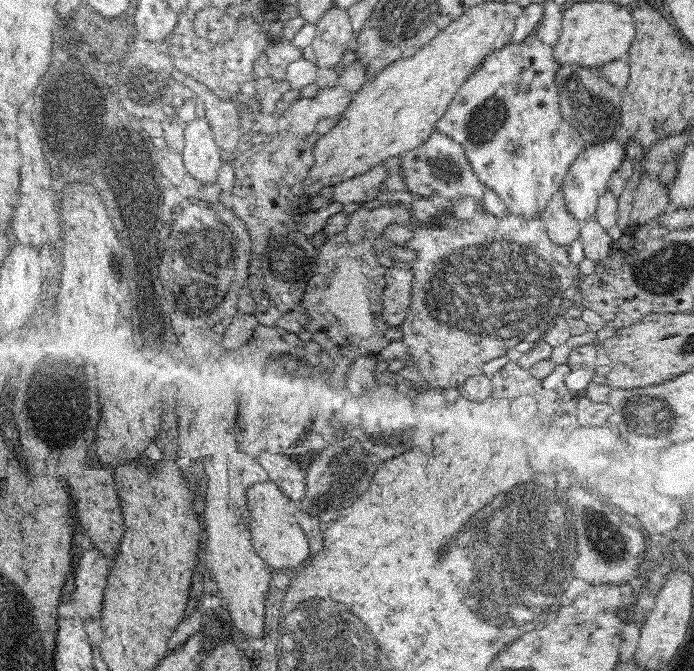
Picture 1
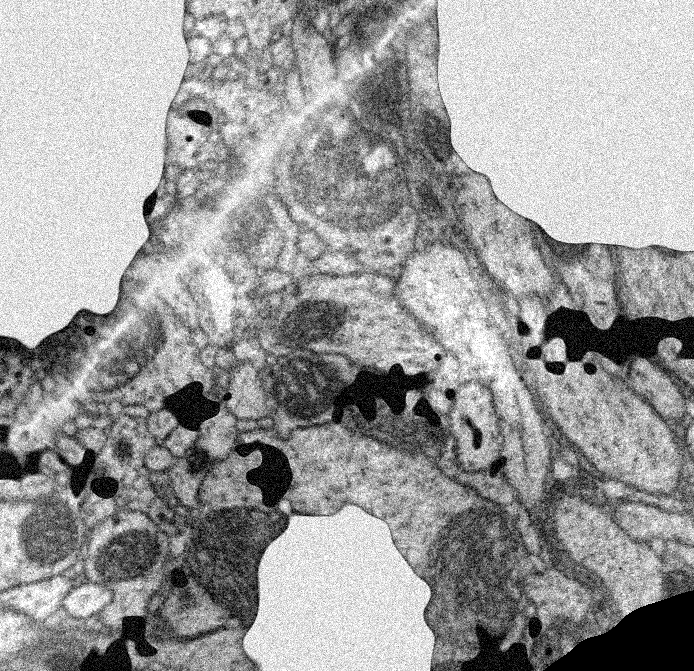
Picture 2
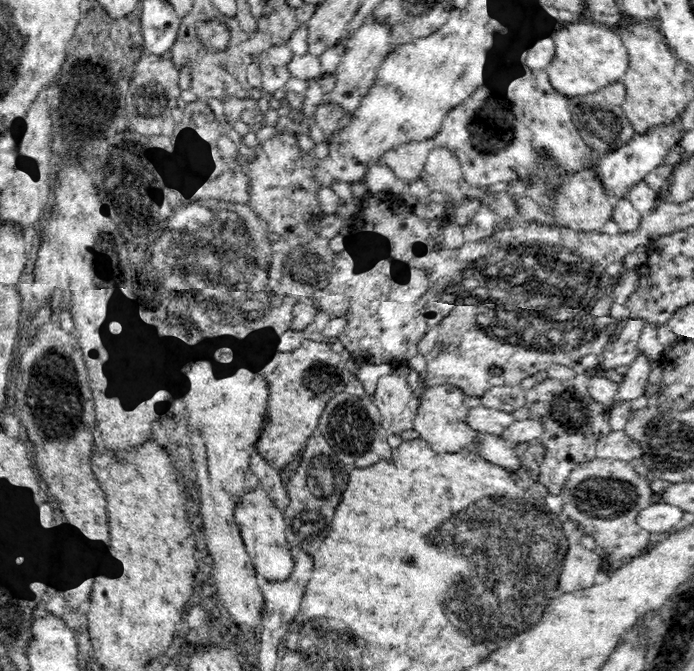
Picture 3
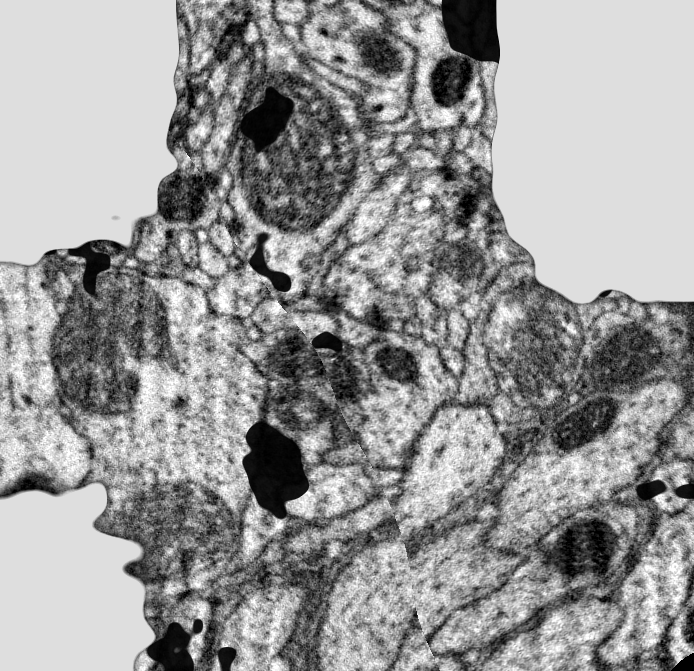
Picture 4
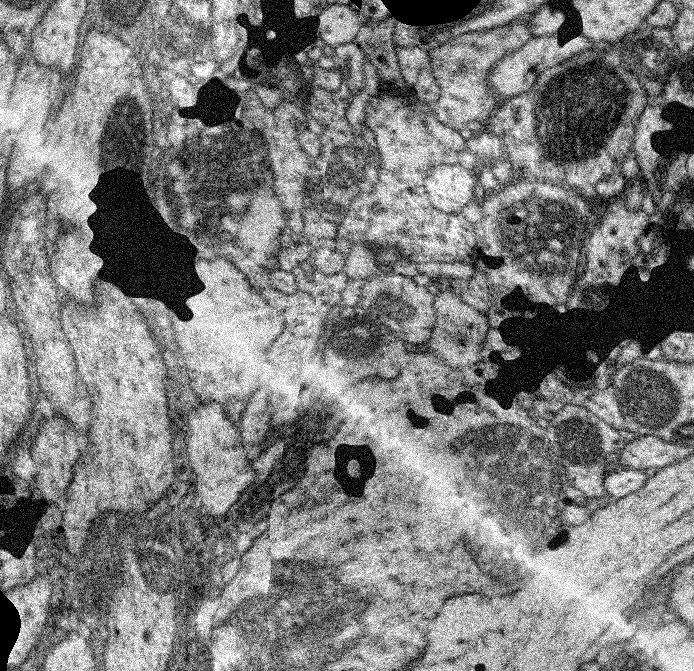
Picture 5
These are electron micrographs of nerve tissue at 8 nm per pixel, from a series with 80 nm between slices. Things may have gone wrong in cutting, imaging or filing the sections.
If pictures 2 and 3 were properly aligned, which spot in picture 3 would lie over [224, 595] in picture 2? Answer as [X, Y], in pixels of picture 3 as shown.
[547, 571]

